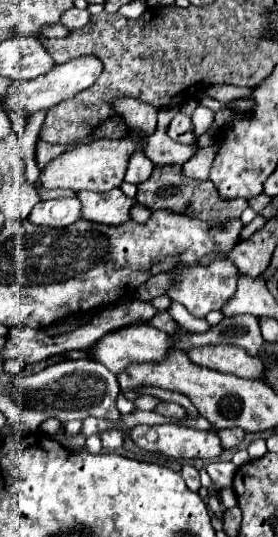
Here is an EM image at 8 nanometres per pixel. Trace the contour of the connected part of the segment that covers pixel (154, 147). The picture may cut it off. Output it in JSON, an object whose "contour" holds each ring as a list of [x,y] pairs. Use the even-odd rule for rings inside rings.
{"contour":[[[167,107],[158,111],[157,129],[154,135],[142,137],[136,141],[138,149],[142,147],[144,155],[154,165],[182,165],[186,163],[198,147],[194,145],[182,145],[172,141],[167,135],[167,128],[173,117],[179,112],[180,107]]]}

